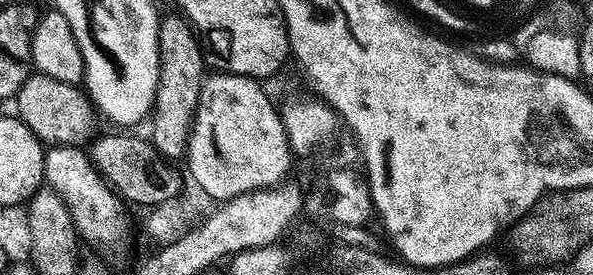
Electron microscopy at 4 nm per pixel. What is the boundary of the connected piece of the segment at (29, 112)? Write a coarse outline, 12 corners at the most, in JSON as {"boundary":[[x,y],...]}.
{"boundary":[[31,73],[17,117],[47,147],[85,147],[100,123],[81,85]]}

